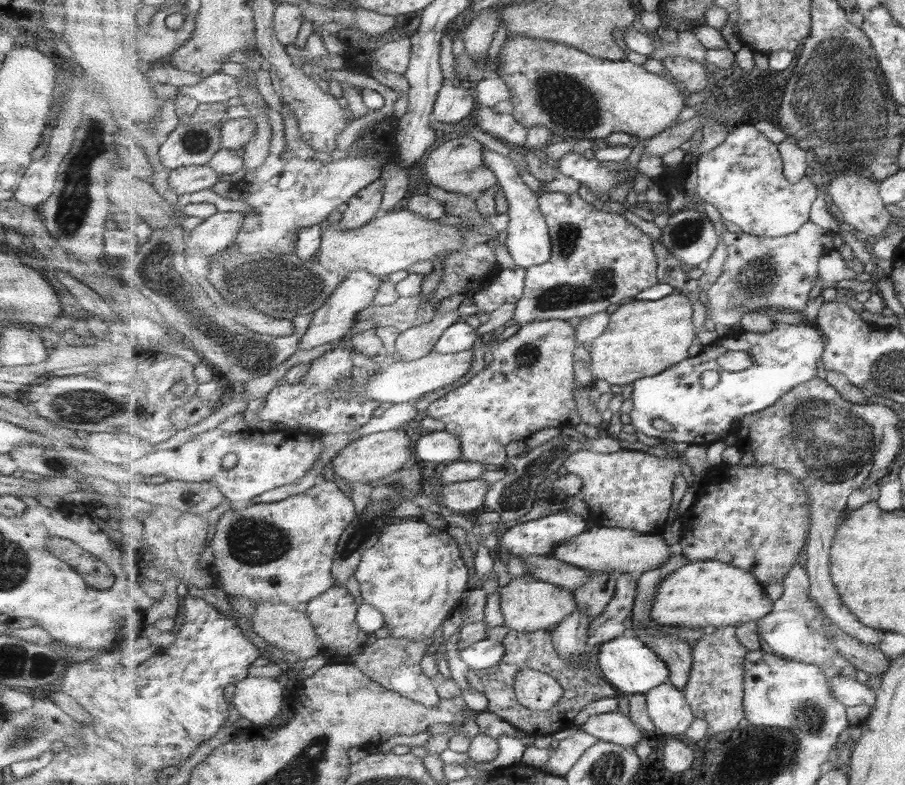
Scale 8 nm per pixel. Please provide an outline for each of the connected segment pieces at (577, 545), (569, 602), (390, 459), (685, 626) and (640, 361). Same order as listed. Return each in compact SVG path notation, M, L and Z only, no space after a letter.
M592 526L583 535L561 542L554 549L553 556L587 571L613 571L617 574L641 575L649 570L658 569L669 560L673 551L674 548L667 546L667 542L661 538L661 535L645 535L631 529Z
M533 575L511 577L510 581L500 590L500 608L504 624L510 630L523 633L545 629L552 631L578 608L574 591L561 588L550 582L543 582Z
M392 429L381 433L371 434L354 441L343 449L332 461L334 474L347 481L350 488L353 484L364 483L372 485L378 479L391 476L391 474L412 464L411 438L403 429Z
M706 560L690 561L679 570L663 579L657 589L651 616L655 622L663 624L665 629L682 628L683 630L703 629L705 626L721 628L724 626L737 626L751 621L758 621L766 617L774 609L774 601L767 594L766 587L758 581L751 571L740 569L731 563Z
M675 292L661 300L636 299L619 306L610 314L608 326L587 348L590 351L591 372L611 386L625 387L639 378L661 374L670 366L689 358L689 348L697 340L693 326L695 297Z

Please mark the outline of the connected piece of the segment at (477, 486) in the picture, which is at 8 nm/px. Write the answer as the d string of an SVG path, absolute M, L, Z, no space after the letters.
M480 479L445 485L442 487L443 496L437 502L460 514L473 512L481 506L484 507L485 497L490 488L491 484Z

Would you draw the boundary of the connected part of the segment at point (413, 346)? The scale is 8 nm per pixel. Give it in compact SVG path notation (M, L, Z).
M456 310L436 313L431 322L401 332L396 342L396 353L401 361L413 361L423 358L434 350L437 341L453 324L464 320Z

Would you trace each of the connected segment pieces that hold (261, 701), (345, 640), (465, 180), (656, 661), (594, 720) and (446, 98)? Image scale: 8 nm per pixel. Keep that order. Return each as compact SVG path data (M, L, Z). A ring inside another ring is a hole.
M247 677L233 686L230 701L241 717L257 726L265 726L279 716L286 690L273 677Z
M335 585L307 603L306 613L315 630L318 631L319 638L323 640L325 650L337 650L338 656L342 657L342 661L345 663L353 663L353 660L357 656L361 656L365 652L365 648L369 646L367 640L371 633L361 629L357 622L360 605L358 598L351 593L346 585Z
M466 134L451 136L427 156L424 163L426 176L435 186L457 194L477 196L483 190L499 188L498 175L487 167L483 154L485 154L485 146L479 140Z
M630 634L603 643L598 653L598 666L602 676L626 696L647 694L657 686L670 683L671 671L667 663L642 639Z
M625 712L591 716L585 724L581 725L581 728L601 741L621 744L631 749L650 735L638 727L629 715L625 715Z
M447 81L439 91L433 116L439 122L454 124L467 118L475 110L475 98L463 85L453 85Z

